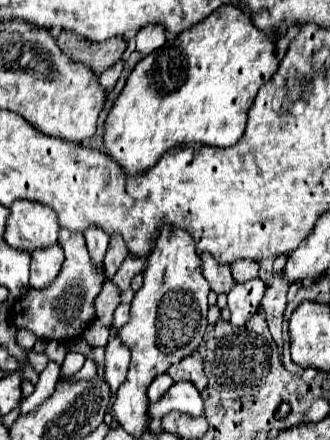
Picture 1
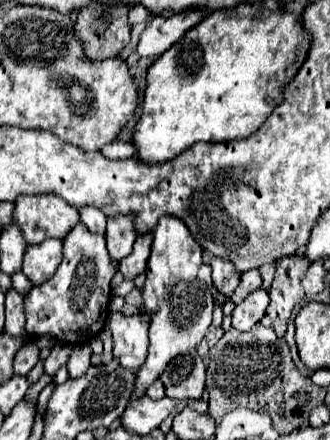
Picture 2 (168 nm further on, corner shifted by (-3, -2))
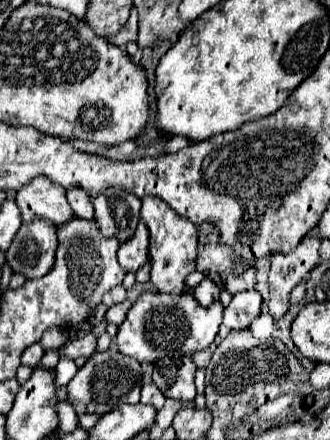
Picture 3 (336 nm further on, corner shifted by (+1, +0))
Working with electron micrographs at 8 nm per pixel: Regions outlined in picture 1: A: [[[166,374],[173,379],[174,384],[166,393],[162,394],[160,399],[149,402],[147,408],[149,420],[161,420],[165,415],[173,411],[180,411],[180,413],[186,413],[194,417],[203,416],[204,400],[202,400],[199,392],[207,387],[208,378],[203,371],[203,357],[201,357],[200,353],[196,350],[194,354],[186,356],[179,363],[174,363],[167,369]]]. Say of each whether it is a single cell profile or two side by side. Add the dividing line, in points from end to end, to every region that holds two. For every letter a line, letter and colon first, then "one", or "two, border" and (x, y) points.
A: two, border (174, 383), (189, 381), (198, 392)

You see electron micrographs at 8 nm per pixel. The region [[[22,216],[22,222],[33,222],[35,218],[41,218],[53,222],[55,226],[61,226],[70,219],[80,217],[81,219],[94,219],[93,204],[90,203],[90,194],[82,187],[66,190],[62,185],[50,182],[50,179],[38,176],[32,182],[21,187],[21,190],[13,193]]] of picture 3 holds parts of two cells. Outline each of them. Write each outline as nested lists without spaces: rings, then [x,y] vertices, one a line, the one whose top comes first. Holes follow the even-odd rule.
[[[38,176],[32,182],[21,187],[21,190],[13,193],[22,216],[22,222],[33,222],[35,218],[41,218],[53,222],[55,226],[61,226],[74,218],[73,209],[66,198],[66,189],[62,185],[50,182],[50,179]]]
[[[82,187],[66,190],[66,198],[69,206],[73,209],[74,216],[81,219],[94,219],[94,208],[90,203],[90,194],[82,190]]]

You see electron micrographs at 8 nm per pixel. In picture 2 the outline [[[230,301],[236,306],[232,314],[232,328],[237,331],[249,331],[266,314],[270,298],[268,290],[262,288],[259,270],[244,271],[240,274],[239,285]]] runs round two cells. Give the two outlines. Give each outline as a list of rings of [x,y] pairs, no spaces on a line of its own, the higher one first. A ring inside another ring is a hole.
[[[259,270],[244,271],[244,273],[240,274],[239,285],[230,297],[230,301],[237,306],[247,297],[247,294],[259,288],[262,288],[262,277],[259,274]]]
[[[264,288],[255,289],[247,294],[247,297],[233,310],[232,328],[242,332],[252,329],[266,314],[269,303],[268,290]]]

